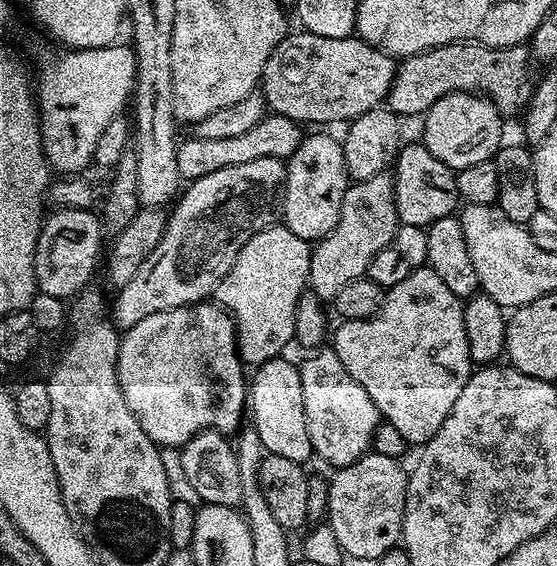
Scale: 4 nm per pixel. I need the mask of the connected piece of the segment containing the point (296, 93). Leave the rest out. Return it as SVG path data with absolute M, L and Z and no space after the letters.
M286 33L275 52L271 52L261 74L259 90L272 113L282 114L302 124L348 124L388 99L398 68L393 55L356 36L332 38L300 33Z

